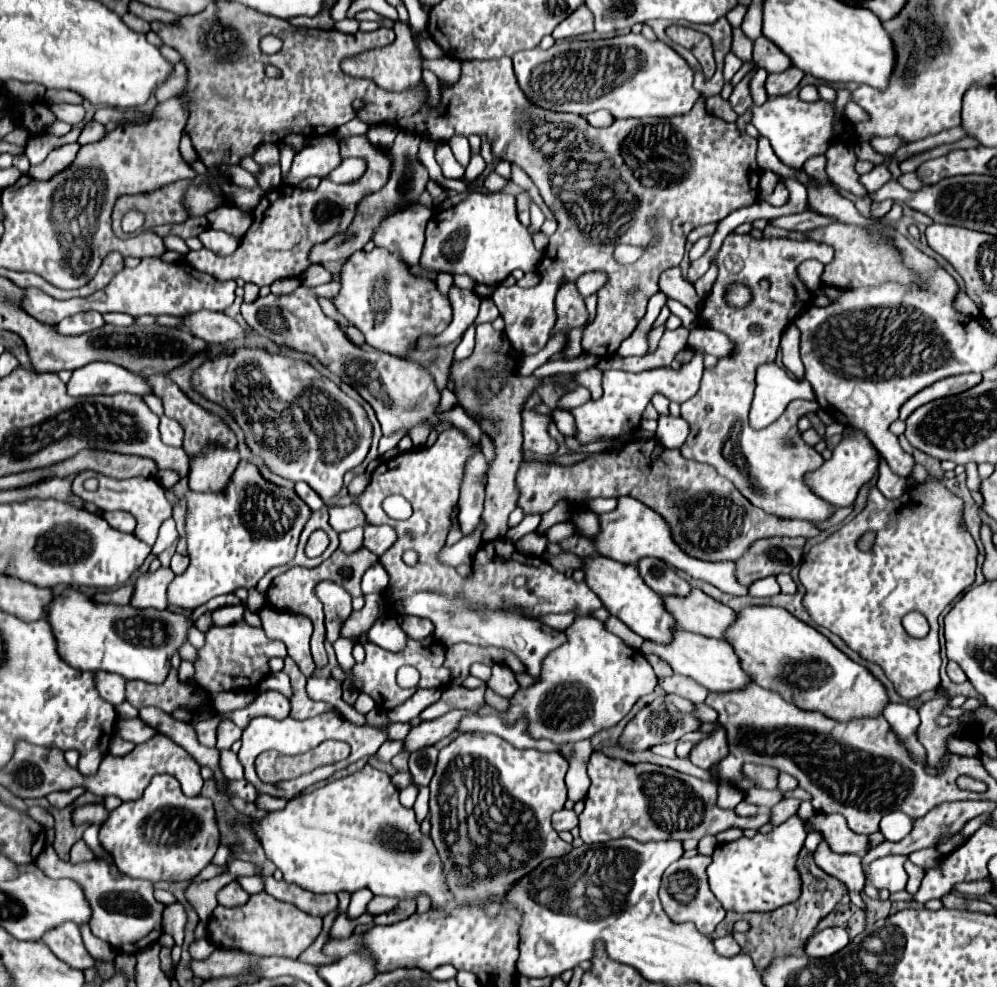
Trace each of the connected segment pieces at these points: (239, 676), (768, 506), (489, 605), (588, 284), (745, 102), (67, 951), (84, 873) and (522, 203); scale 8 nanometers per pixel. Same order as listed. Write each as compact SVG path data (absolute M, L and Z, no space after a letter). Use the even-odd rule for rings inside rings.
M245 621L211 627L205 633L205 645L197 651L195 681L208 695L219 691L243 691L257 687L269 675L269 659L287 657L287 649L281 641L273 641L263 629L251 627Z
M733 233L723 241L723 247L715 259L719 265L717 281L711 293L703 299L703 309L697 317L701 327L707 325L709 329L725 333L735 343L735 349L731 355L719 357L715 367L705 369L699 393L681 405L681 417L689 423L689 437L681 447L681 455L685 459L713 465L719 475L727 477L743 497L747 497L755 507L761 507L765 513L817 523L831 517L835 507L815 497L803 485L803 475L817 469L823 463L823 457L803 441L797 421L805 413L817 411L819 405L795 399L769 427L755 431L749 425L749 407L755 391L755 369L763 363L775 361L781 333L811 299L809 291L797 277L797 265L807 259L829 263L833 259L833 249L815 241L753 239L751 235ZM761 281L767 281L769 285L761 287ZM731 283L743 283L749 287L749 305L731 307L725 303L725 289ZM751 327L759 327L759 331L753 333ZM707 405L711 405L711 411L705 409ZM731 439L733 457L725 451Z
M443 431L433 447L405 451L395 459L383 461L373 471L371 483L359 497L347 495L339 499L339 507L355 501L365 513L367 525L389 525L397 533L395 543L379 557L389 573L389 585L383 597L385 607L397 611L395 605L399 605L399 601L405 601L419 591L439 591L449 597L463 597L473 609L505 611L527 619L541 619L547 613L567 613L571 609L577 609L577 615L587 615L593 609L603 607L585 581L575 583L573 577L557 573L551 565L543 563L541 557L519 553L509 539L483 543L473 557L473 573L469 577L461 577L453 567L439 561L439 551L445 547L447 533L453 527L453 523L447 523L447 517L451 517L453 507L457 505L463 467L471 453L473 443L461 431ZM393 493L403 495L411 503L413 515L407 521L389 519L381 509L381 501Z
M585 273L577 281L577 289L581 291L583 297L589 297L591 293L597 293L605 285L605 281L607 281L605 273Z
M751 69L741 80L741 83L735 85L731 97L729 97L729 103L731 103L731 107L739 115L743 115L745 111L751 113L751 123L755 125L755 129L759 131L759 135L763 135L763 137L767 137L771 141L773 151L777 153L777 157L785 165L791 165L795 169L800 169L809 157L825 153L829 149L829 145L833 145L833 143L851 145L855 141L855 131L853 131L853 125L849 121L843 121L843 131L841 133L837 133L835 129L831 129L835 125L835 121L839 117L843 117L843 109L845 109L845 105L851 99L849 89L835 89L837 97L835 97L833 103L829 103L829 101L803 103L803 101L799 101L799 97L783 95L783 97L769 99L767 103L755 107L749 90L749 84L751 79L753 79L753 75L755 75L755 71L757 69Z
M61 925L59 929L51 929L51 933L43 935L43 943L49 945L49 949L69 967L75 969L89 969L93 967L93 957L87 953L81 933L77 925Z
M53 847L43 849L37 865L51 879L71 879L71 881L79 883L79 887L83 889L83 893L87 897L87 903L93 909L93 915L89 921L93 935L103 939L105 943L109 943L115 951L133 955L133 953L145 949L147 945L155 943L161 937L161 933L163 933L161 913L163 913L165 905L155 901L151 881L131 879L127 875L115 879L111 875L109 863L105 859L93 859L87 863L61 861Z
M519 193L517 195L517 217L519 217L519 221L527 227L527 219L529 219L529 193Z

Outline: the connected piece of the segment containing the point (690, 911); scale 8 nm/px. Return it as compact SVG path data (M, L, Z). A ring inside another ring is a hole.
M705 855L681 857L679 861L675 861L673 865L669 865L665 869L661 889L659 889L663 909L671 917L671 921L675 921L675 923L691 921L703 935L711 935L725 917L725 909L719 905L719 901L715 899L715 895L711 893L711 889L707 885L705 869L709 863L711 863L711 857L705 857Z

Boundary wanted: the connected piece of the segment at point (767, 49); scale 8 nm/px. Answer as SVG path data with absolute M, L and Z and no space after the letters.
M759 37L753 43L753 61L757 67L763 67L767 73L779 73L791 67L791 59L765 37Z

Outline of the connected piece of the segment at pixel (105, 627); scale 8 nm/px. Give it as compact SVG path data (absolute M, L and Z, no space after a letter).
M69 587L61 595L55 595L51 599L51 605L47 605L47 623L51 625L51 631L55 633L55 643L59 645L59 653L63 661L69 661L73 669L79 671L109 671L117 673L125 679L141 679L147 683L161 683L165 681L169 669L171 669L171 655L179 651L181 643L187 641L187 629L193 625L193 621L185 615L179 615L169 609L135 609L125 605L103 605L95 603L81 591Z

